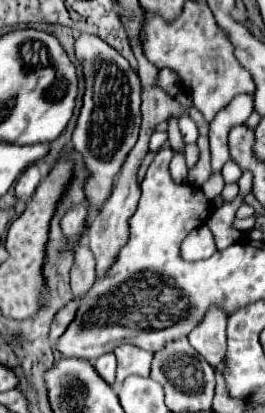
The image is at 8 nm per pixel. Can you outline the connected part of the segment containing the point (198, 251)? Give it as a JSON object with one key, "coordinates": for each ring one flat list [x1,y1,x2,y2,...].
{"coordinates":[[200,225,198,229,190,231,182,243,182,257,186,261,202,261,216,253,216,243,208,225]]}

